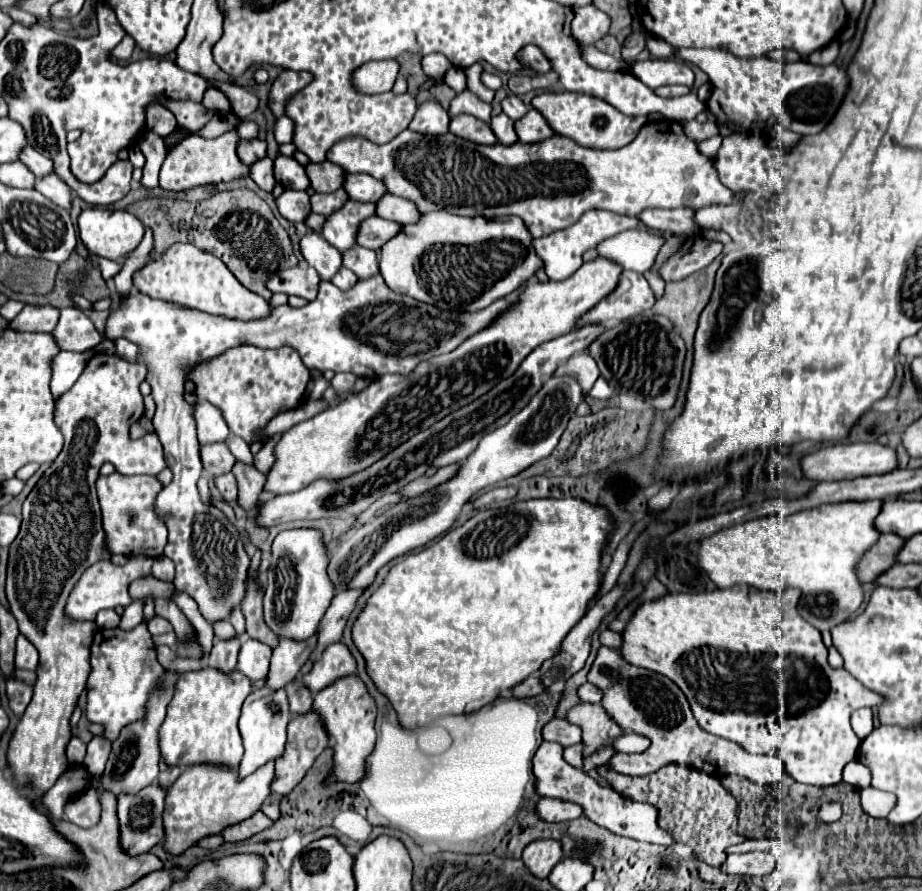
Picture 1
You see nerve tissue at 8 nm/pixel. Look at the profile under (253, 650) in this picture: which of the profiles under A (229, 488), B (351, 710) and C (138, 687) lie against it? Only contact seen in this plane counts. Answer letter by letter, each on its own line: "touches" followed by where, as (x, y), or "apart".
A: apart
B: apart
C: apart

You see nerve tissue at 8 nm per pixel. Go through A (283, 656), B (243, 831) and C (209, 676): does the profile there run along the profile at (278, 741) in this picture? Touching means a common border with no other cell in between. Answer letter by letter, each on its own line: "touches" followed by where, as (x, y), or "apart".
A: touches (274, 690)
B: apart
C: touches (239, 730)

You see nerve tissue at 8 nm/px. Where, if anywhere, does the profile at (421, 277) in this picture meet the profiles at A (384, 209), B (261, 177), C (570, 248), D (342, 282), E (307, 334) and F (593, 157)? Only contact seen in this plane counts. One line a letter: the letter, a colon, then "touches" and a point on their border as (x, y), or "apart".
A: touches (413, 222)
B: apart
C: touches (536, 253)
D: apart
E: touches (440, 307)
F: touches (455, 213)

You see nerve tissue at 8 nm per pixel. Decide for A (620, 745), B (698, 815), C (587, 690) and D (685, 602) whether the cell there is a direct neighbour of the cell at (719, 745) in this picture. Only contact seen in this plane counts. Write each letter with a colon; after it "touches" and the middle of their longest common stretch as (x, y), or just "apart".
A: touches (635, 752)
B: touches (659, 769)
C: touches (598, 688)
D: touches (682, 692)

